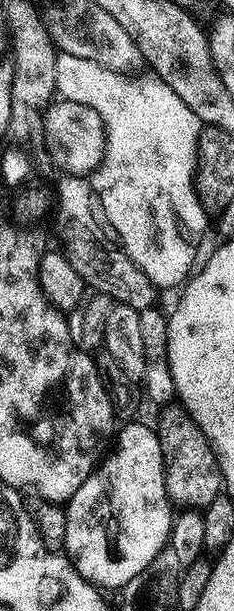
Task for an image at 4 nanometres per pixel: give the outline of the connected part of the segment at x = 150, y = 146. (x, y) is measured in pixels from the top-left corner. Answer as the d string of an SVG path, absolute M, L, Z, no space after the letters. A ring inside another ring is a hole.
M60 52L56 59L56 83L55 93L62 100L72 101L73 103L85 103L89 107L93 107L93 111L97 111L97 115L101 115L101 123L103 130L107 136L107 146L103 152L103 161L96 169L89 174L84 182L79 185L79 189L83 189L83 198L96 199L103 201L103 205L107 205L107 214L105 217L111 217L111 225L115 225L115 229L119 229L119 233L123 233L123 237L117 242L120 249L131 249L131 254L127 257L141 271L145 271L145 275L154 283L160 290L171 289L182 286L184 282L192 276L194 255L196 254L197 245L204 240L203 232L207 229L207 220L209 214L203 208L203 204L199 202L198 195L195 194L195 167L197 164L197 154L199 151L199 135L201 132L201 122L197 115L190 110L189 106L177 97L172 87L169 87L156 75L148 75L149 77L126 77L123 73L115 73L114 68L104 67L97 64L96 61L89 59L81 59L77 55L69 55L65 52Z

